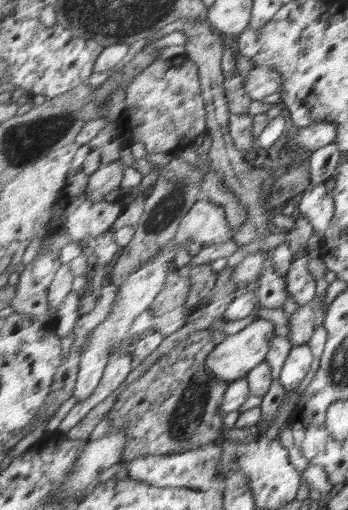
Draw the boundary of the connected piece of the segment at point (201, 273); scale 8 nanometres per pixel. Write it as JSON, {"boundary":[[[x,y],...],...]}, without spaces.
{"boundary":[[[208,264],[196,267],[188,265],[178,271],[176,270],[176,272],[180,273],[180,276],[184,278],[192,280],[191,292],[186,305],[191,309],[198,308],[198,305],[211,294],[211,291],[215,289],[220,274]]]}

